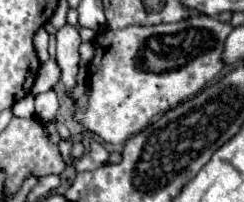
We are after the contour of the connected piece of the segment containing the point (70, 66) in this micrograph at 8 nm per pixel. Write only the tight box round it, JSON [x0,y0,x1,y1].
[56,25,80,97]

